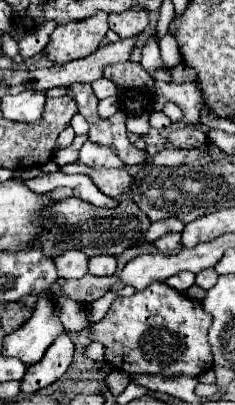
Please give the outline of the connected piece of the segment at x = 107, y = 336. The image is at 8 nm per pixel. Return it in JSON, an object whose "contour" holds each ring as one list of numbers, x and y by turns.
{"contour":[[155,282,147,290,129,298,117,298,103,320,91,324,89,338,105,346,105,362,129,376,161,374,161,376,199,376,213,368,207,330,211,316,203,312,201,302,173,290,165,282]]}

